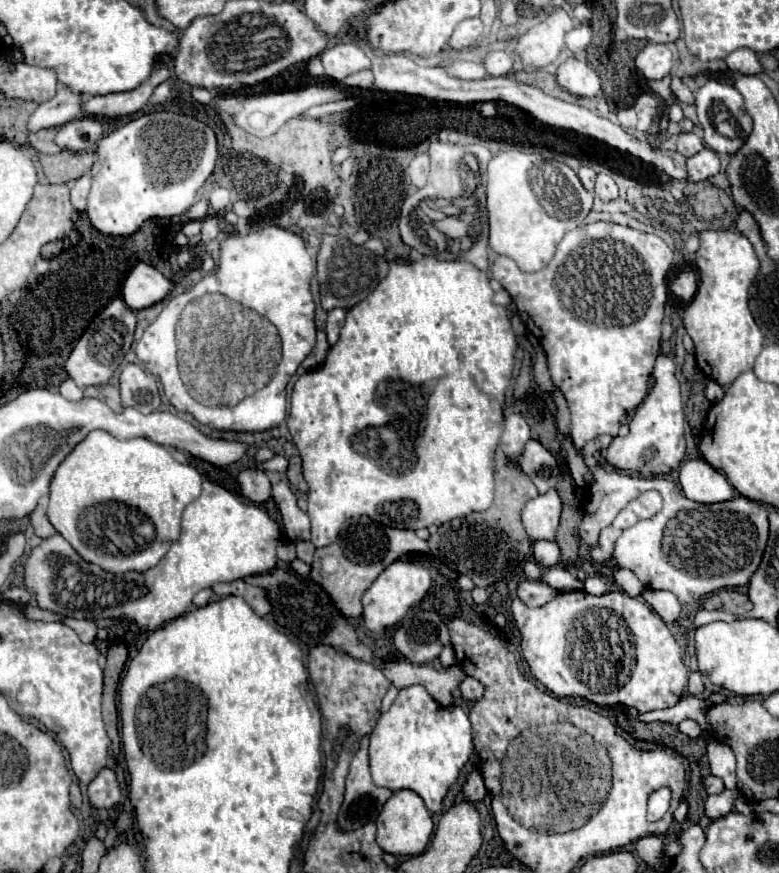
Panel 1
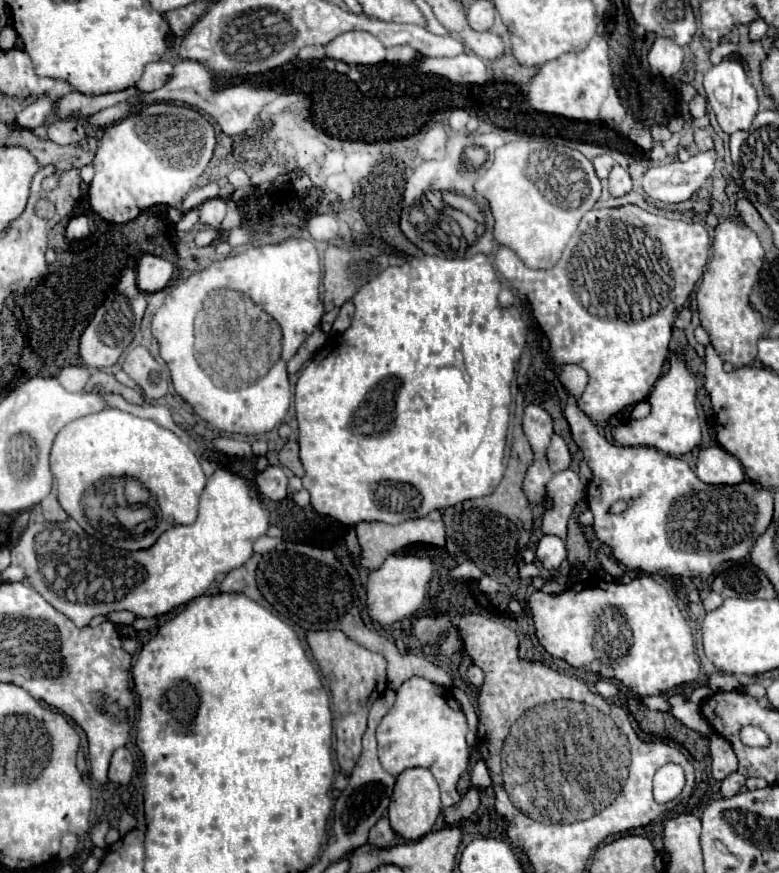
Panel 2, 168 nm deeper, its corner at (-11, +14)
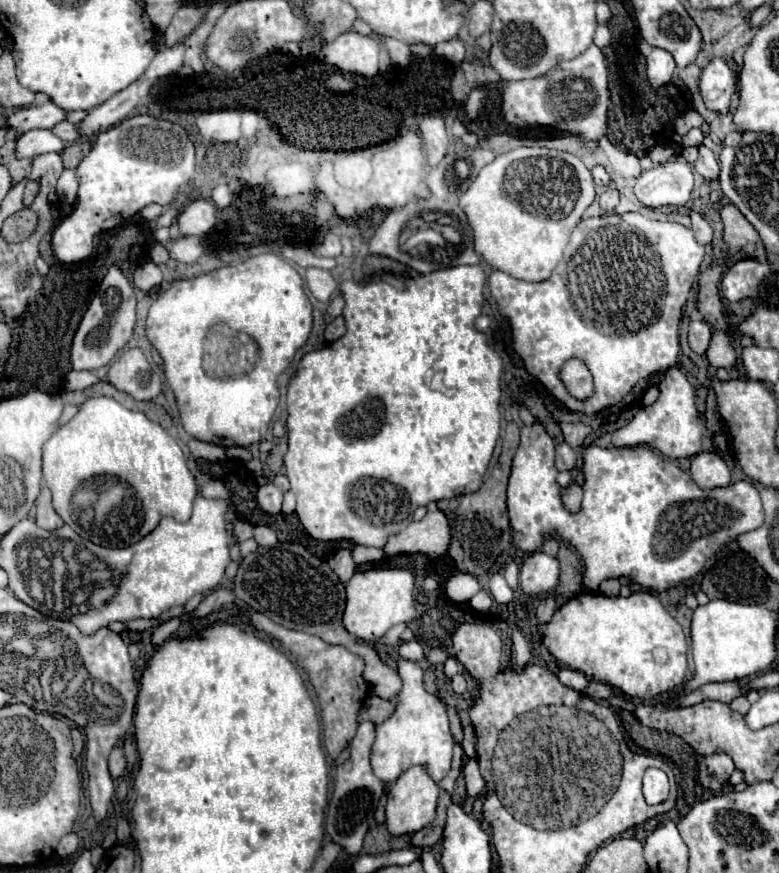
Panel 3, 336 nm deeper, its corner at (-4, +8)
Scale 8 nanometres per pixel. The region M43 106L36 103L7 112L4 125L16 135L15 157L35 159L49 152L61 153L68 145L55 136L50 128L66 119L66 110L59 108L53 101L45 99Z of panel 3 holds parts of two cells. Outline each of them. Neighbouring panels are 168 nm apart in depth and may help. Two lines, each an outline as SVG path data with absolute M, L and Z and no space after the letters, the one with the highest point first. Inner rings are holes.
M45 99L43 106L36 103L7 112L9 116L3 119L4 125L14 132L16 137L34 129L50 129L55 124L66 119L66 110L59 108L53 101Z
M34 129L16 137L15 157L17 159L35 159L49 152L61 153L68 143L55 136L50 129Z

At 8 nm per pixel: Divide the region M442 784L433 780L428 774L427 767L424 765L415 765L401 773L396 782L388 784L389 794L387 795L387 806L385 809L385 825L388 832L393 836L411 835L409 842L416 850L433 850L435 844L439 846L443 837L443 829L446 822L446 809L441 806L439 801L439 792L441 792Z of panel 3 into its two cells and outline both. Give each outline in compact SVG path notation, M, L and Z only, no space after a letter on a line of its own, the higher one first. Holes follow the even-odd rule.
M415 765L401 773L396 782L388 784L387 806L385 809L385 825L393 836L412 835L414 832L432 824L435 819L442 784L433 780L428 774L427 767Z
M438 804L435 819L432 824L428 824L425 828L414 832L410 836L409 842L416 850L433 850L435 844L439 846L443 837L443 829L446 822L446 809Z

